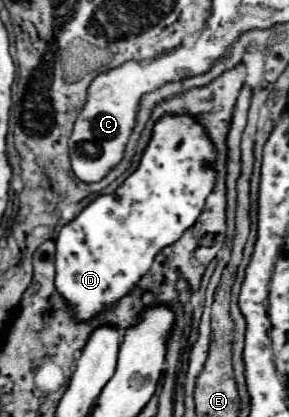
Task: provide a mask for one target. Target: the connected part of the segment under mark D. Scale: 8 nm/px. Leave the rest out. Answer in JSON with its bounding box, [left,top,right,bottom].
[55,114,217,320]

